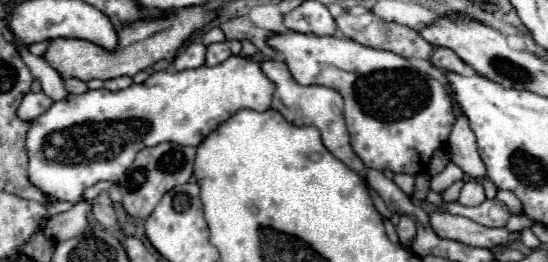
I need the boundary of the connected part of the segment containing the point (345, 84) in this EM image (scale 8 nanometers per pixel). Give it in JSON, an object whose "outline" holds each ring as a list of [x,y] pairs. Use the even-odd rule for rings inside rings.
{"outline":[[[294,30],[272,34],[268,38],[268,46],[284,56],[284,62],[288,64],[292,78],[298,84],[304,86],[318,84],[340,92],[340,96],[344,98],[344,118],[352,138],[352,150],[356,152],[356,156],[360,156],[360,160],[368,168],[376,168],[376,170],[388,168],[392,172],[418,174],[428,168],[430,156],[436,148],[446,148],[448,134],[456,120],[452,112],[452,100],[442,82],[438,82],[428,74],[422,74],[406,58],[396,56],[392,52],[362,46],[348,38],[302,34]]]}

